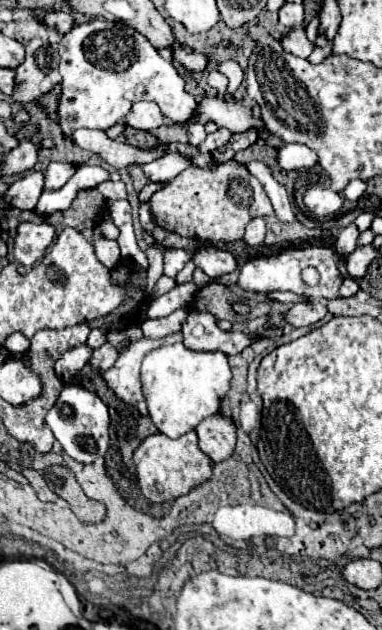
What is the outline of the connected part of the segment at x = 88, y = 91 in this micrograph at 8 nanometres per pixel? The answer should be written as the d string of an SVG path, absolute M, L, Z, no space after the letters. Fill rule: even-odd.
M93 19L89 23L73 27L69 33L63 35L59 43L59 73L63 77L61 81L61 97L59 97L59 127L67 141L73 139L73 131L77 129L109 129L111 125L125 119L131 105L135 101L153 101L159 105L161 113L179 125L185 125L193 115L197 115L197 99L185 91L185 81L177 73L177 69L171 65L169 59L165 59L139 31L133 27L121 23L121 21L107 21L107 19Z

